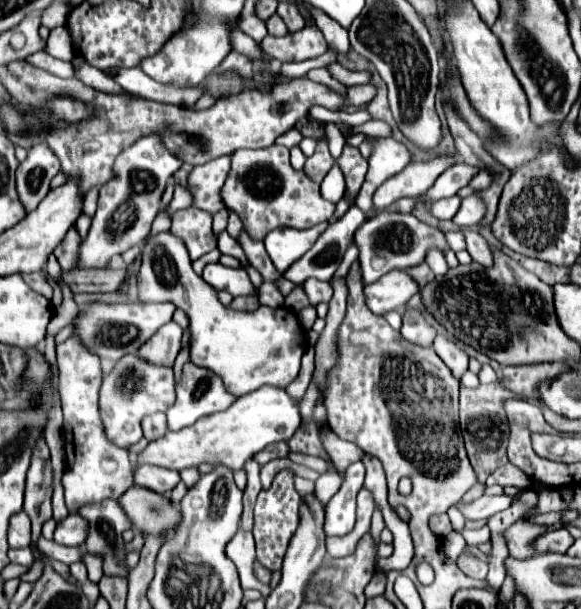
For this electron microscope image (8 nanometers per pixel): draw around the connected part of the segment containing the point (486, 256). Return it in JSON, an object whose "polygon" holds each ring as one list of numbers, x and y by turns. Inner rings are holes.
{"polygon":[[465,231,465,241,467,241,467,251,471,253,473,261,477,261,483,267,493,265,493,251,489,243,475,231]]}

